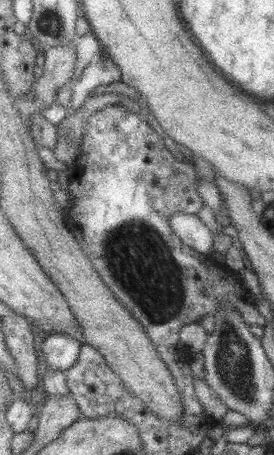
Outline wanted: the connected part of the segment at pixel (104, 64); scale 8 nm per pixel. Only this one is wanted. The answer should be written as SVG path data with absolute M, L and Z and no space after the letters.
M105 54L79 80L71 83L73 101L69 114L75 116L85 106L93 91L99 86L107 86L121 80L120 67L112 61L108 54Z

